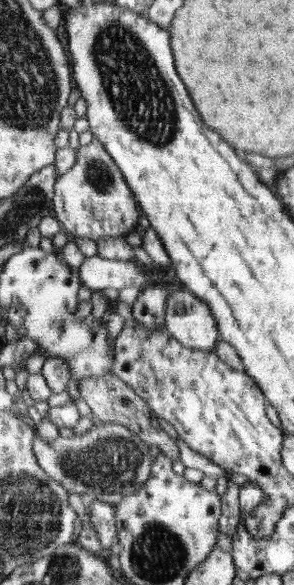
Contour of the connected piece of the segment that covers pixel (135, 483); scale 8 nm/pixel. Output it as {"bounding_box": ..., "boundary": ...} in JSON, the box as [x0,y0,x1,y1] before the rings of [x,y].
{"bounding_box":[36,423,153,503],"boundary":[[[106,423],[92,426],[85,434],[70,438],[58,436],[53,442],[36,439],[36,459],[42,469],[67,490],[76,494],[88,494],[95,499],[118,503],[128,495],[134,495],[153,475],[150,446],[128,426]]]}

